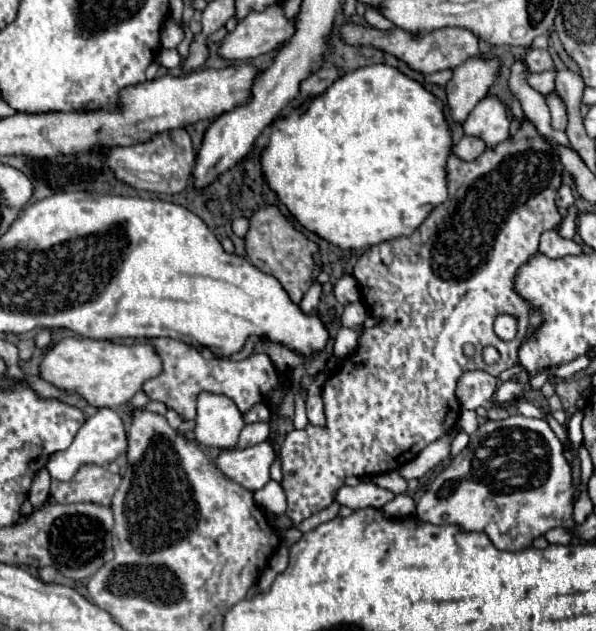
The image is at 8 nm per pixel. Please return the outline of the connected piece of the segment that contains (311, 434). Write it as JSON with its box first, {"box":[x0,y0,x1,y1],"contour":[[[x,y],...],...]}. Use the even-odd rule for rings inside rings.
{"box":[279,119,563,525],"contour":[[[525,119],[515,135],[495,147],[487,147],[473,161],[463,161],[457,155],[451,155],[447,173],[449,199],[437,205],[413,235],[369,247],[353,267],[365,305],[371,315],[383,317],[385,321],[363,331],[359,349],[347,357],[325,383],[323,403],[327,425],[307,425],[303,431],[291,431],[279,449],[283,467],[281,485],[287,495],[285,515],[293,525],[299,525],[303,519],[329,507],[335,501],[335,489],[339,489],[347,477],[371,477],[399,469],[415,459],[429,443],[447,435],[461,413],[455,385],[465,371],[481,369],[497,377],[507,365],[513,367],[517,363],[517,351],[527,333],[529,305],[515,293],[515,289],[511,289],[511,281],[515,281],[515,269],[519,269],[531,253],[537,253],[539,235],[547,229],[557,229],[561,223],[555,205],[555,193],[563,173],[559,153],[537,127]],[[503,313],[509,313],[519,321],[513,341],[503,341],[493,331],[495,317]],[[463,343],[475,345],[475,359],[463,355]],[[487,345],[495,347],[501,355],[493,365],[483,361],[483,349]]]}

